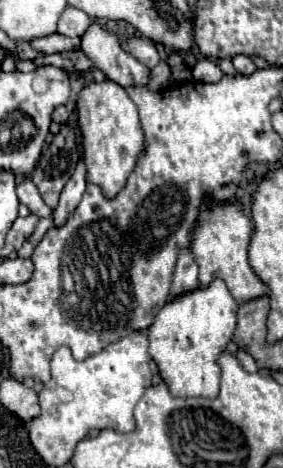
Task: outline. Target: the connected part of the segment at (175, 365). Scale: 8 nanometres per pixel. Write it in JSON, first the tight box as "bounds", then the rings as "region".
{"bounds":[148,280,238,398],"region":[[[212,280],[206,288],[194,288],[190,292],[184,292],[180,296],[170,298],[164,308],[156,314],[156,320],[148,328],[148,340],[150,340],[150,356],[158,364],[162,380],[170,386],[174,396],[206,396],[216,398],[218,384],[220,384],[220,368],[216,364],[218,356],[226,348],[226,344],[232,340],[232,332],[236,328],[236,310],[238,300],[232,298],[228,292],[224,280]]]}

